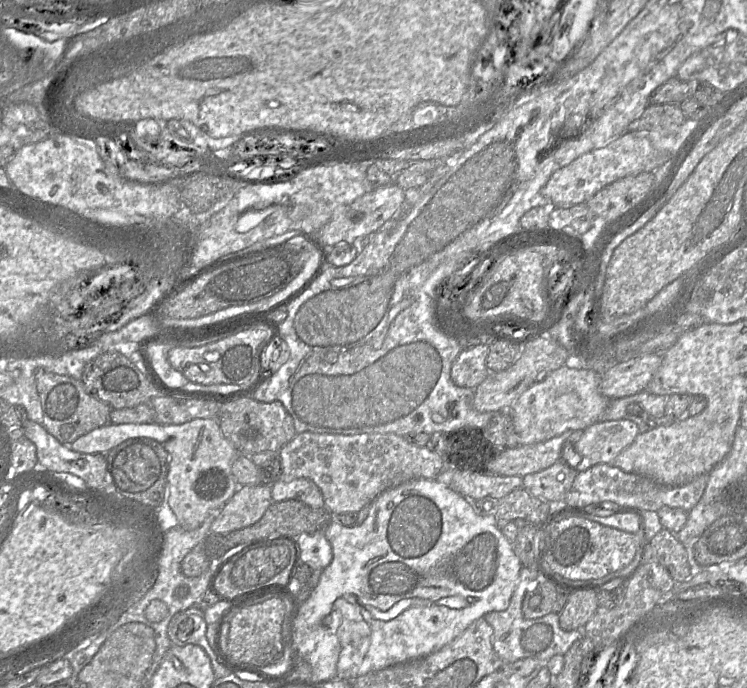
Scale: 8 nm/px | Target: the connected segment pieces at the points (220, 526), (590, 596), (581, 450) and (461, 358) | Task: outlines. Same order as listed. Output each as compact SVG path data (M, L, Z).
M238 486L234 495L215 513L210 532L229 533L256 523L274 503L271 486Z
M597 591L571 592L563 610L559 613L559 625L564 631L576 630L591 619L598 608Z
M630 420L597 422L583 431L575 443L565 443L560 461L577 472L597 464L611 464L640 433Z
M489 345L465 348L451 366L451 380L459 387L476 388L491 373L486 366Z

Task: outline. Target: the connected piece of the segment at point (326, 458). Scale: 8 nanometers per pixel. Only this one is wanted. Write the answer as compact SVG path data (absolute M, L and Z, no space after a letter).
M304 432L278 451L281 479L306 478L321 490L325 508L333 514L358 513L383 492L418 479L436 479L445 468L445 457L426 446L416 446L391 433L333 435Z

